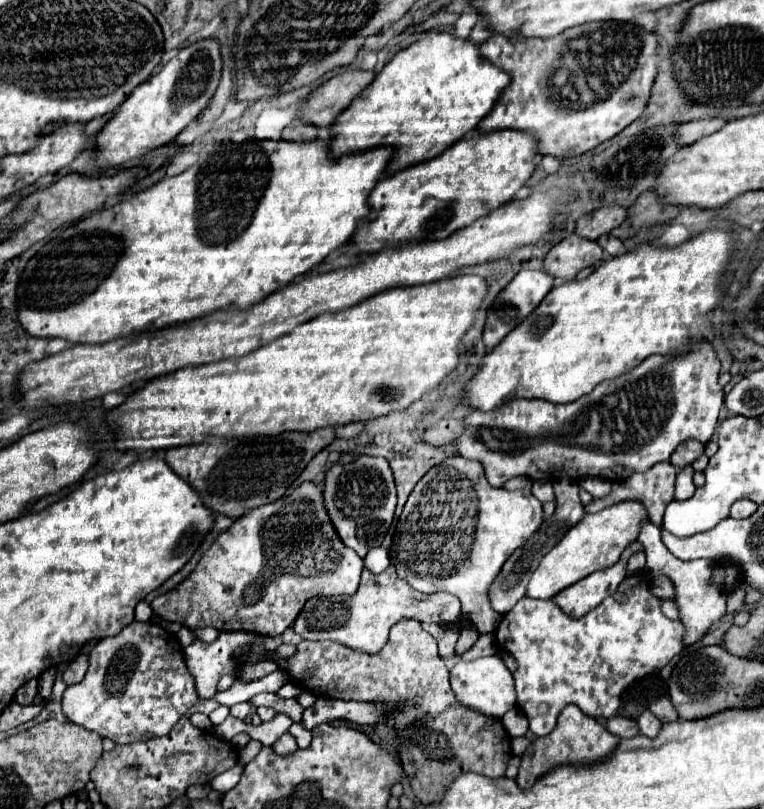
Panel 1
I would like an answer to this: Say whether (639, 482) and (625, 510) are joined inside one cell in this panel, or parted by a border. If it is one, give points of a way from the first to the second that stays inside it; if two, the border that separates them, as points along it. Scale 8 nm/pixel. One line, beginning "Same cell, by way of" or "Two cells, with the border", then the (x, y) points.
Two cells, with the border (587, 512), (597, 513), (602, 509), (606, 509), (606, 507), (620, 503), (620, 501), (636, 500), (645, 508), (647, 518)

